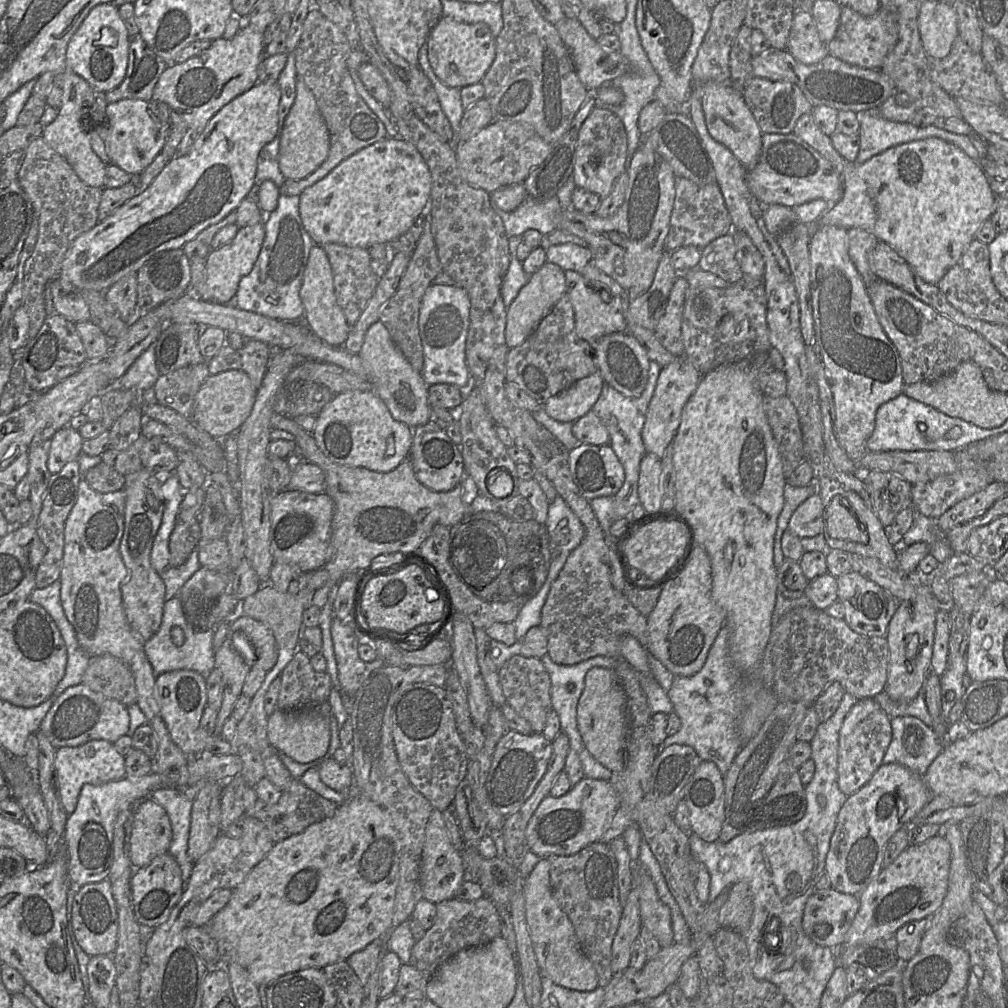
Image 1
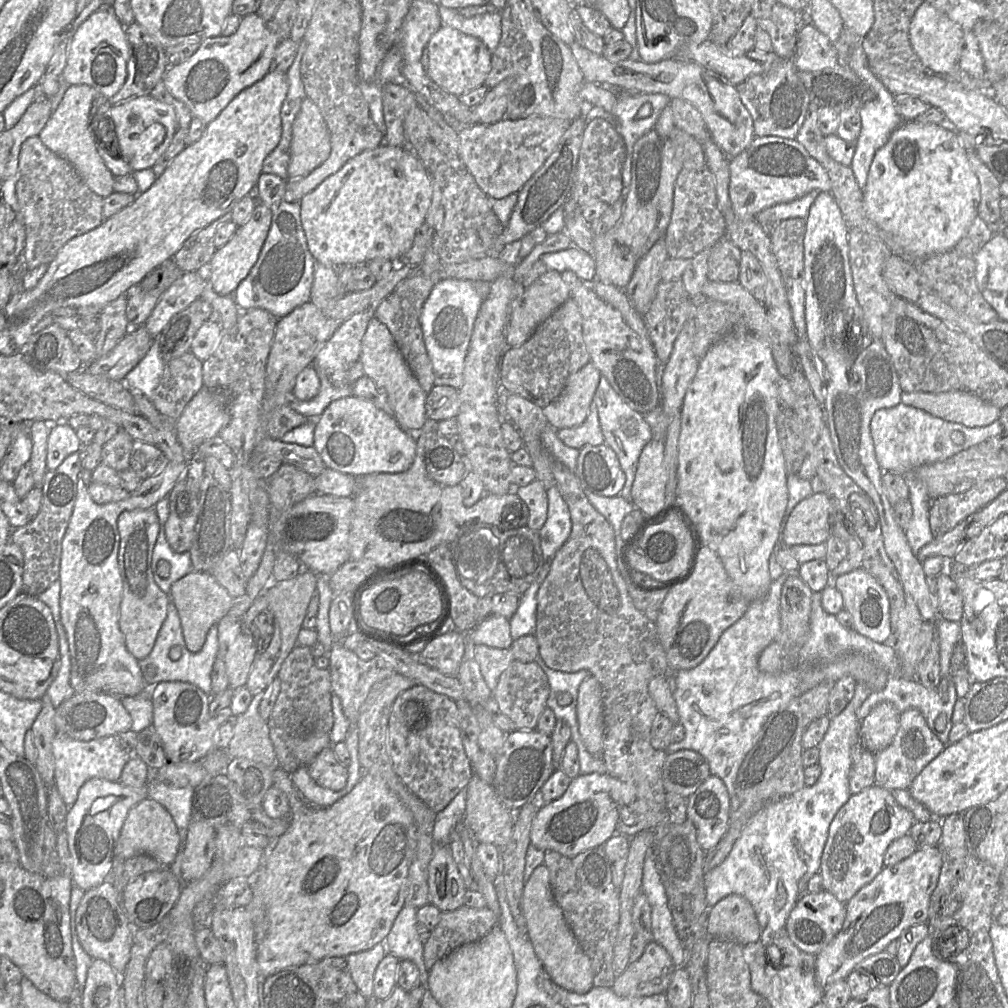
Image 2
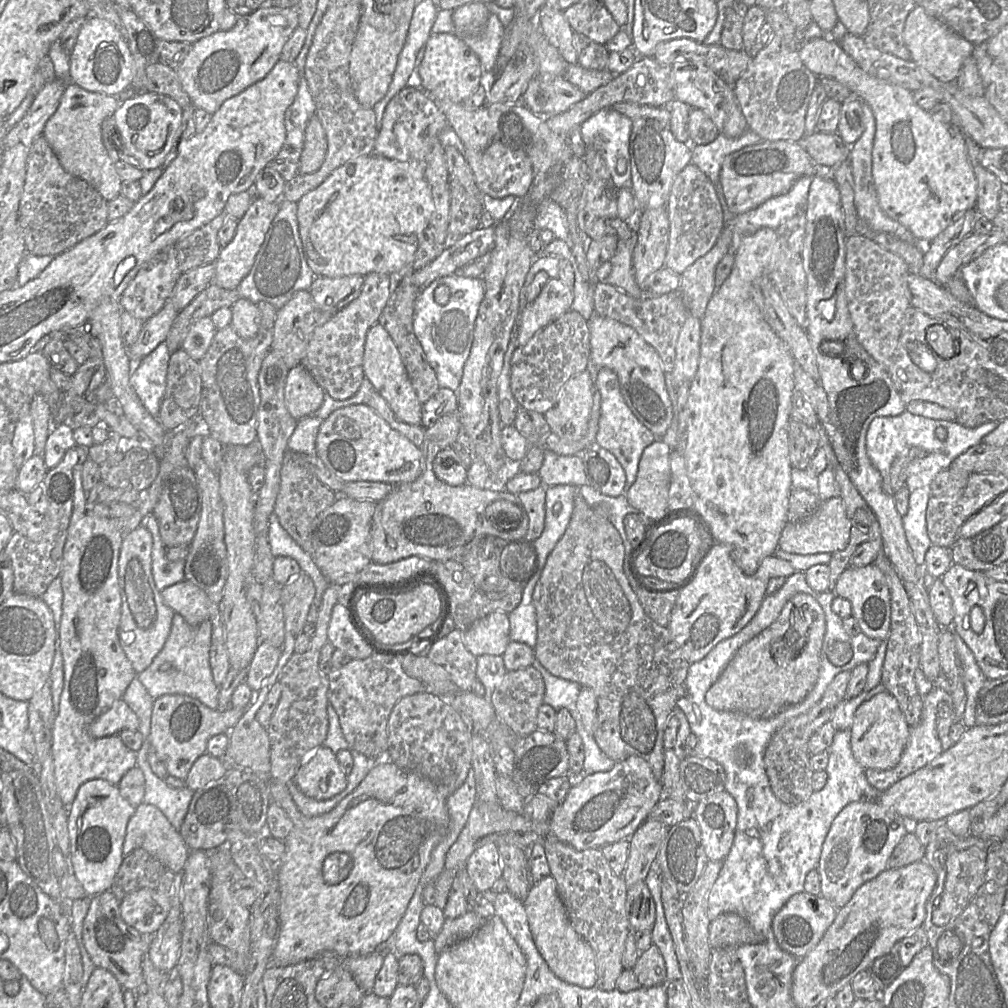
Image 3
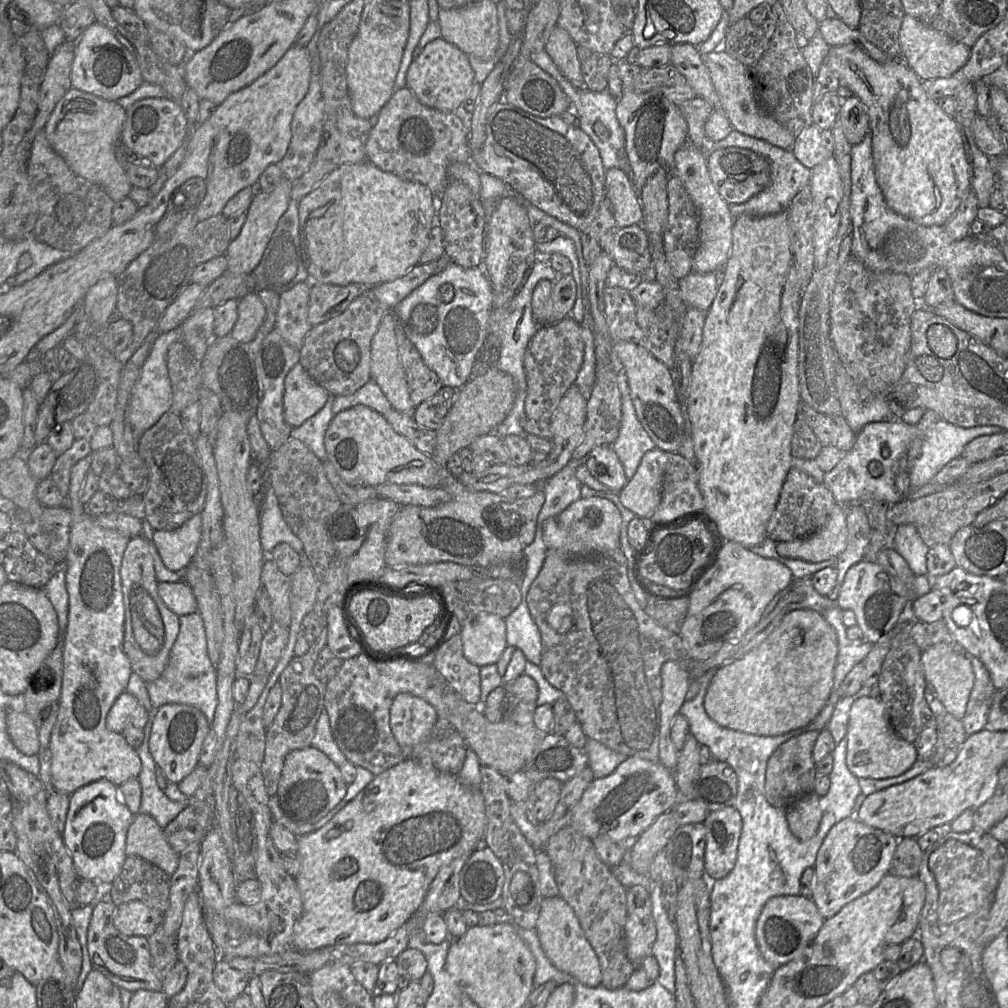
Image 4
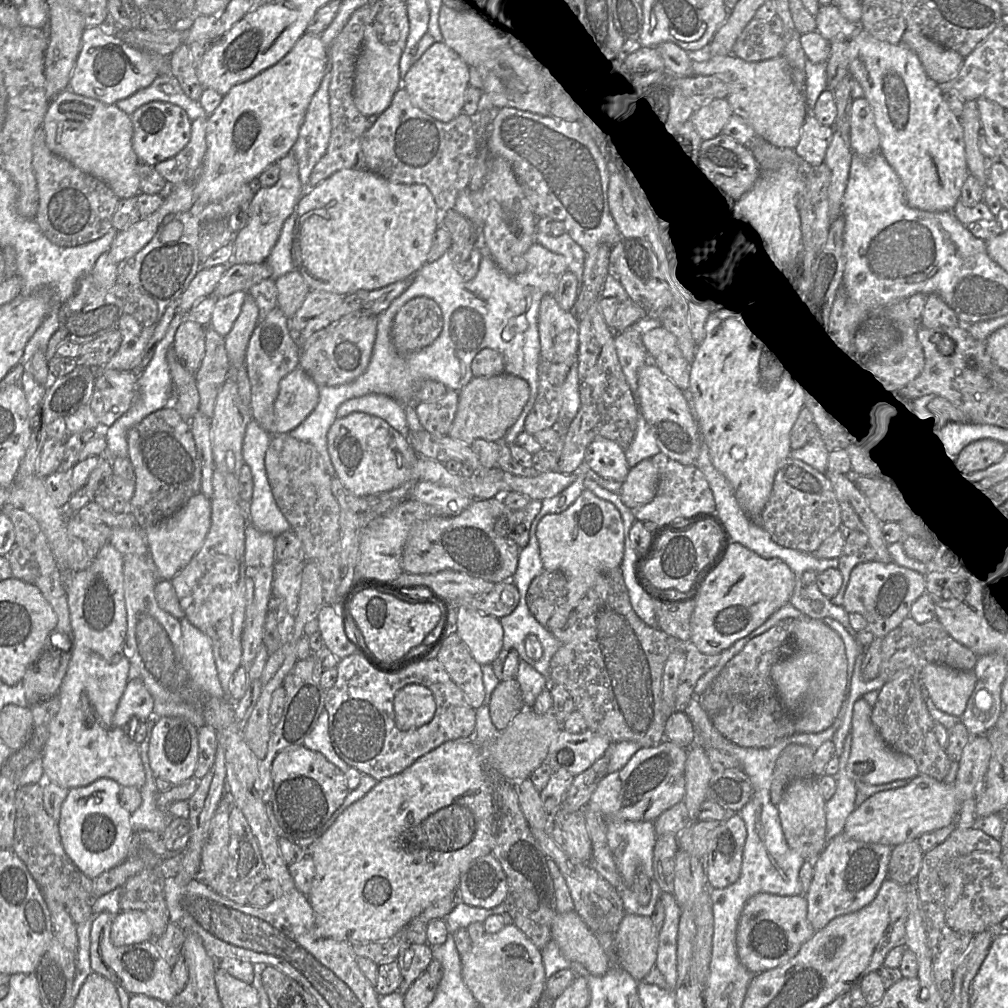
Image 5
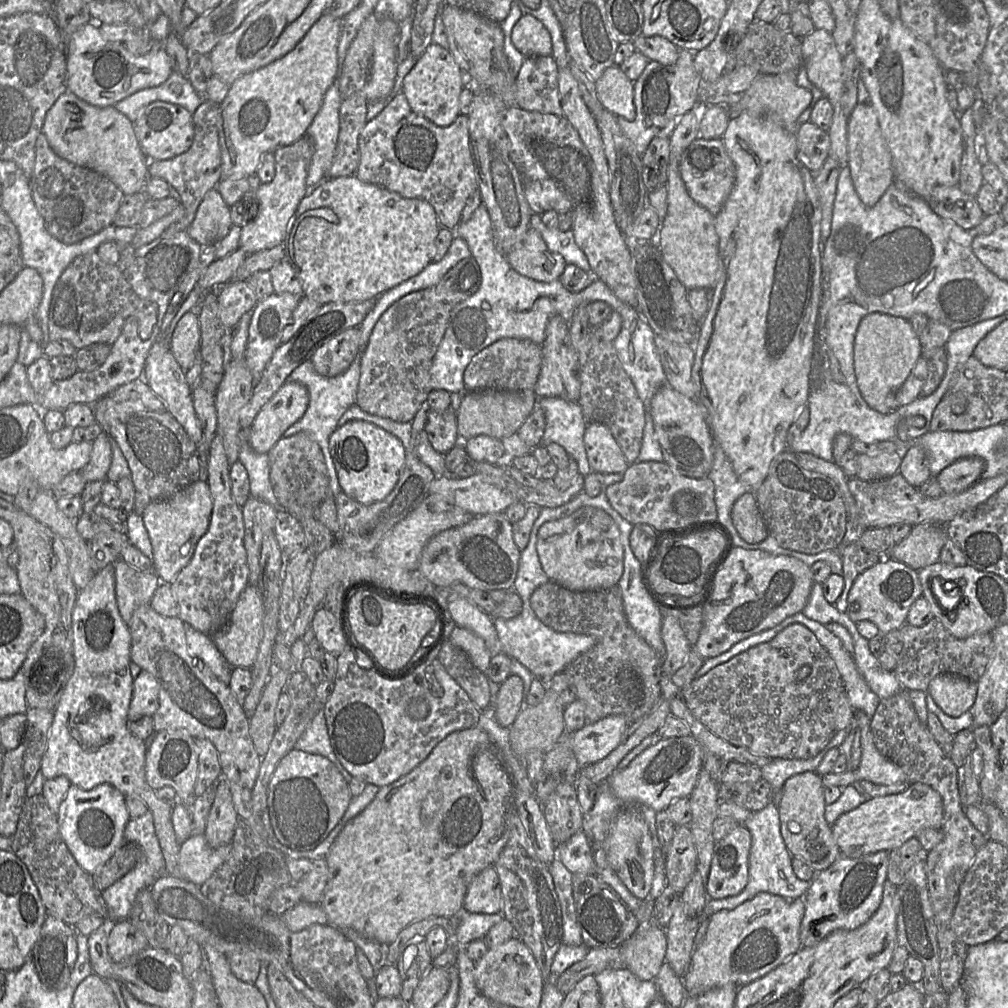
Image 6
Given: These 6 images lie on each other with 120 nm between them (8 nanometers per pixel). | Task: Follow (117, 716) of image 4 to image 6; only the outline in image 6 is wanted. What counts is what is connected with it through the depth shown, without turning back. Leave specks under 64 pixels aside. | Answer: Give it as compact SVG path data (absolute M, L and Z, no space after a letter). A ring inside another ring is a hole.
M142 670L133 680L132 699L127 714L129 721L135 721L143 716L152 717L159 707L158 693L155 678Z

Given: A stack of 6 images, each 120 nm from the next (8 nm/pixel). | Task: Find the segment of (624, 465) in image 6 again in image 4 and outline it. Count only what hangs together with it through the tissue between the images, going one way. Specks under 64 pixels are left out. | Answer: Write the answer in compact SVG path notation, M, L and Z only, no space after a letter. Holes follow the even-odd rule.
M611 445L595 447L587 456L585 465L594 478L613 492L620 492L628 482L623 465Z

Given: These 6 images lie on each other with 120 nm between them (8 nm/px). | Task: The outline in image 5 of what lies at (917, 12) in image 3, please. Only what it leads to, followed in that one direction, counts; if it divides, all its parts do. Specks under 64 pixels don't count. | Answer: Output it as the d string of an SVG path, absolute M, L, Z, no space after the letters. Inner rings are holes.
M906 28L900 43L917 54L927 76L938 84L954 79L964 63L965 58L958 52L909 28Z

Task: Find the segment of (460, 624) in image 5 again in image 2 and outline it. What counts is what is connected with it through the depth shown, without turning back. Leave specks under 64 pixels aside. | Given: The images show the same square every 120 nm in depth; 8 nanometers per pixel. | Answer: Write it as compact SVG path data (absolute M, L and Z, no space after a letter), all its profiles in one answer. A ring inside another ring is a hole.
M500 615L487 617L474 630L465 634L474 645L509 649L513 643L510 622Z

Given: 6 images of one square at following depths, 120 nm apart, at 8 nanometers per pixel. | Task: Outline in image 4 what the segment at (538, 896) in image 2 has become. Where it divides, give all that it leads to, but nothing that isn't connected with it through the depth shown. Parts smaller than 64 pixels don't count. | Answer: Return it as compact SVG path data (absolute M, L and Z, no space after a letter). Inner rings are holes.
M560 895L543 898L536 932L546 956L557 969L572 975L588 987L602 985L597 954L587 940L573 908Z

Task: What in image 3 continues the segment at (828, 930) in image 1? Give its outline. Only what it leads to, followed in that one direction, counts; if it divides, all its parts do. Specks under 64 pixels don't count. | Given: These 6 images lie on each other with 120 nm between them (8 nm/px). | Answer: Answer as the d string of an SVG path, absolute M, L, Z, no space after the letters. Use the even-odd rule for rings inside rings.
M805 891L791 896L772 920L772 929L778 945L797 958L804 957L822 939L835 920L838 908L821 895Z

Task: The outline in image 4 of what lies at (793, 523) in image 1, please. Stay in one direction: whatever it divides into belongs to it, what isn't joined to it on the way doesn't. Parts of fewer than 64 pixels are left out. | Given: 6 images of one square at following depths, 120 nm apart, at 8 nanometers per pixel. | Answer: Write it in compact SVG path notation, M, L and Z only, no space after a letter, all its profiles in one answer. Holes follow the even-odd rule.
M836 503L824 527L814 535L793 541L777 542L780 556L818 563L837 558L847 545L847 505Z

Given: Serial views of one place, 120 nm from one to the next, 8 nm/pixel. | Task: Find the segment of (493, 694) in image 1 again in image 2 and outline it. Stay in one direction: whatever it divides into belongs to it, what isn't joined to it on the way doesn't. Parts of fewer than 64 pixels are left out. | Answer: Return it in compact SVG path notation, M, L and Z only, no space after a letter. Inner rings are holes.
M479 644L474 647L474 655L488 688L494 692L501 673L515 660L511 649Z

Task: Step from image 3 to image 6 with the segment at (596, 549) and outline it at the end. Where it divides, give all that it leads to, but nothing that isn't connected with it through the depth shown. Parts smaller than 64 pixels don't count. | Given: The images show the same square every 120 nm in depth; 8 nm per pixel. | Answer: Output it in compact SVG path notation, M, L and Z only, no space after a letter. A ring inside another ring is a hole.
M550 580L535 589L530 605L536 617L552 630L588 635L596 641L593 648L579 655L563 670L575 686L577 699L584 705L586 723L597 722L609 715L622 715L633 723L652 710L660 697L663 659L628 623L618 585L603 590L574 592Z

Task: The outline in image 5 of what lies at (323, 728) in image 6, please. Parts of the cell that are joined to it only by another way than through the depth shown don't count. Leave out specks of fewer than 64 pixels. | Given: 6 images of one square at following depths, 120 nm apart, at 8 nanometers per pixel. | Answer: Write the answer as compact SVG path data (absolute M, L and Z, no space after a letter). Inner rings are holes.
M325 708L322 710L312 732L305 738L303 746L323 754L329 762L338 767L343 773L350 767L334 750L329 734L328 712Z

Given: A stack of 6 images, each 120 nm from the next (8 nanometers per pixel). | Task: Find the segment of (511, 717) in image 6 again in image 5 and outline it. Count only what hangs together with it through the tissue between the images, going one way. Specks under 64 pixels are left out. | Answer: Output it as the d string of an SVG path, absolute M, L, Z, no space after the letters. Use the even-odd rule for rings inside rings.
M516 678L503 680L497 684L492 691L488 707L493 725L499 731L505 729L524 707L520 685Z

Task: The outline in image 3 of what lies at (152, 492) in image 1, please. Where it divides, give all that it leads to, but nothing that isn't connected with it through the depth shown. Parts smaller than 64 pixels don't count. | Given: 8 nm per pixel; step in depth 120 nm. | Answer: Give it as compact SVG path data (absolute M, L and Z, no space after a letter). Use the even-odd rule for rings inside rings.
M140 525L123 539L118 560L121 594L119 639L137 675L150 666L163 648L170 633L174 615L174 611L165 604L153 579L152 547L151 533L144 525Z

